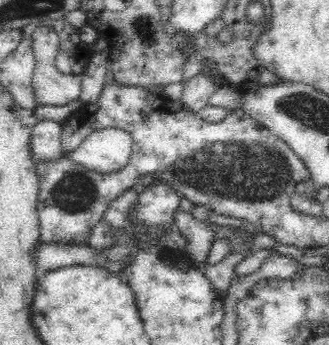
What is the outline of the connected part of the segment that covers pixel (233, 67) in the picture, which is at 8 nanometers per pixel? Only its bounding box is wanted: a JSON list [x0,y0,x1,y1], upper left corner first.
[195,19,280,93]

